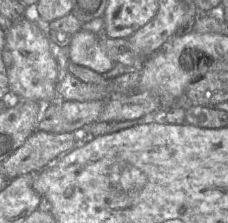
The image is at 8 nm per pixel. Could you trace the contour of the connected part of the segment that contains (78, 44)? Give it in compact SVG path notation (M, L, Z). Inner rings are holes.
M82 29L77 31L68 46L69 61L102 75L112 69L115 62L102 49L101 35Z

